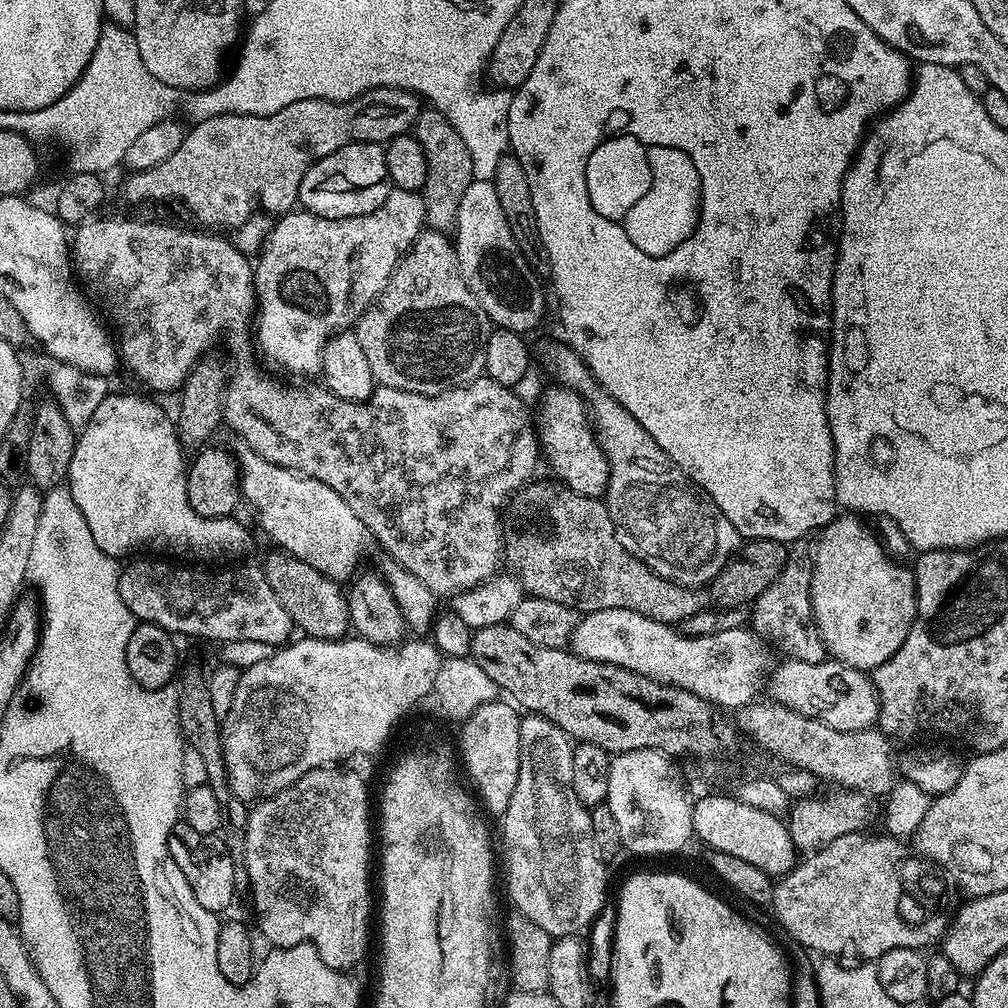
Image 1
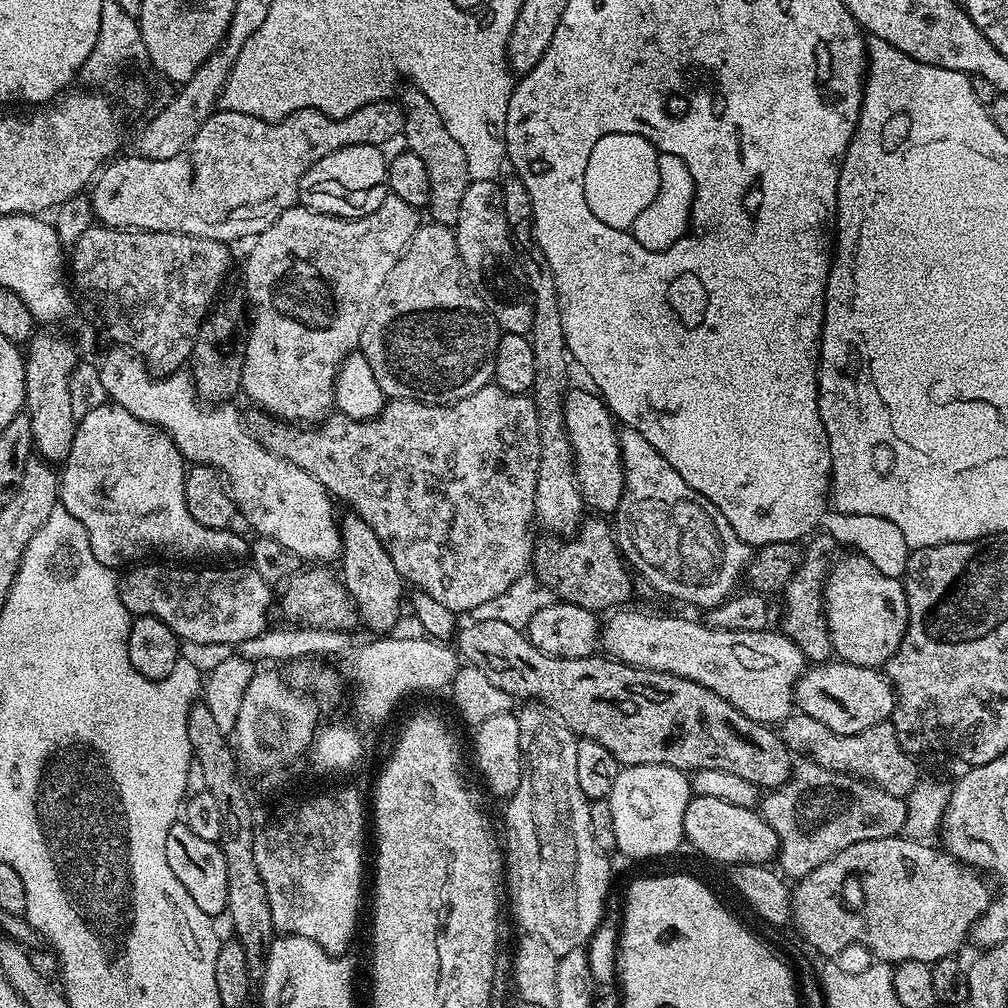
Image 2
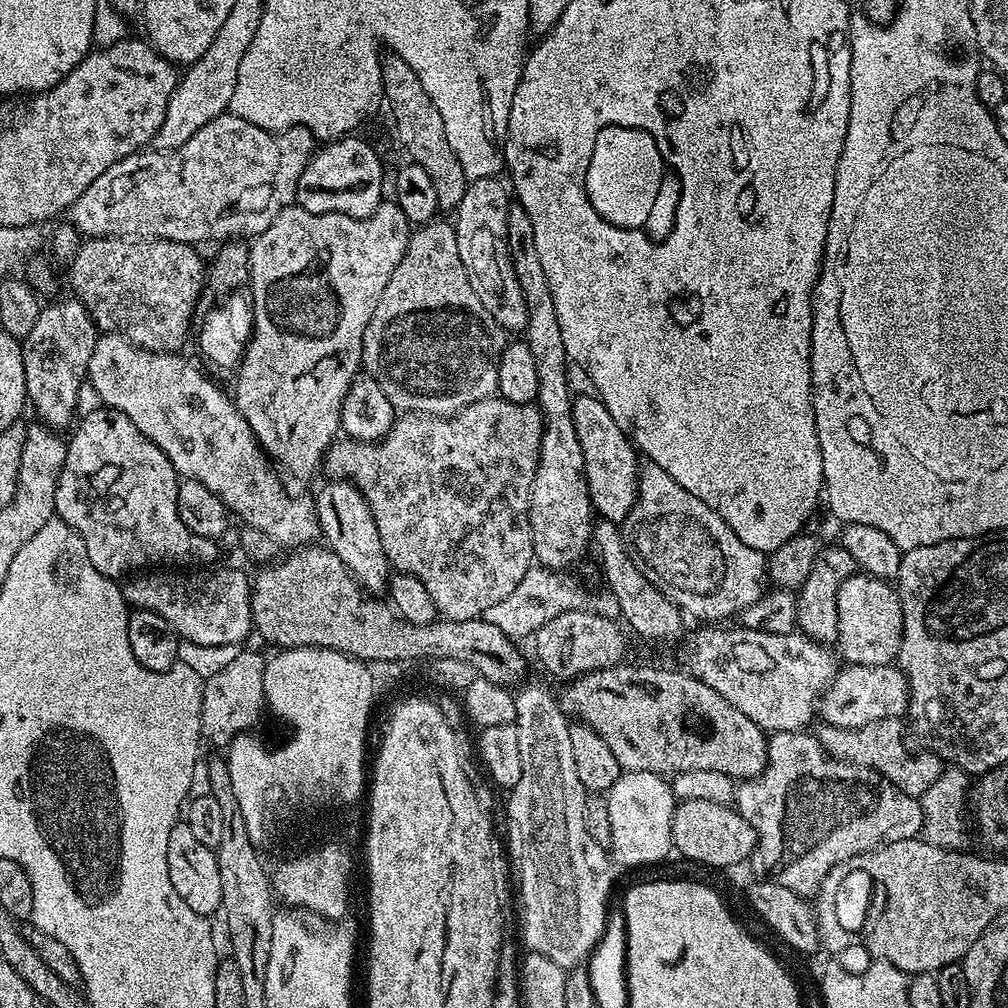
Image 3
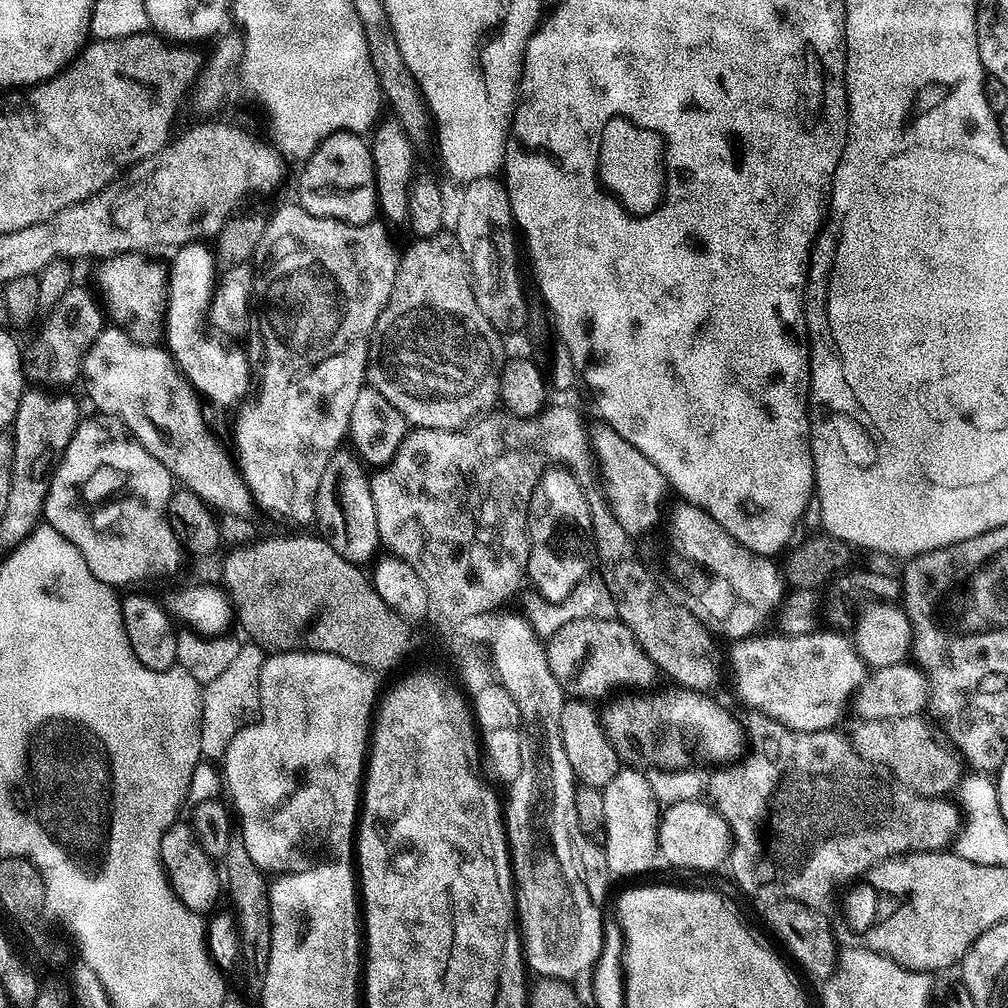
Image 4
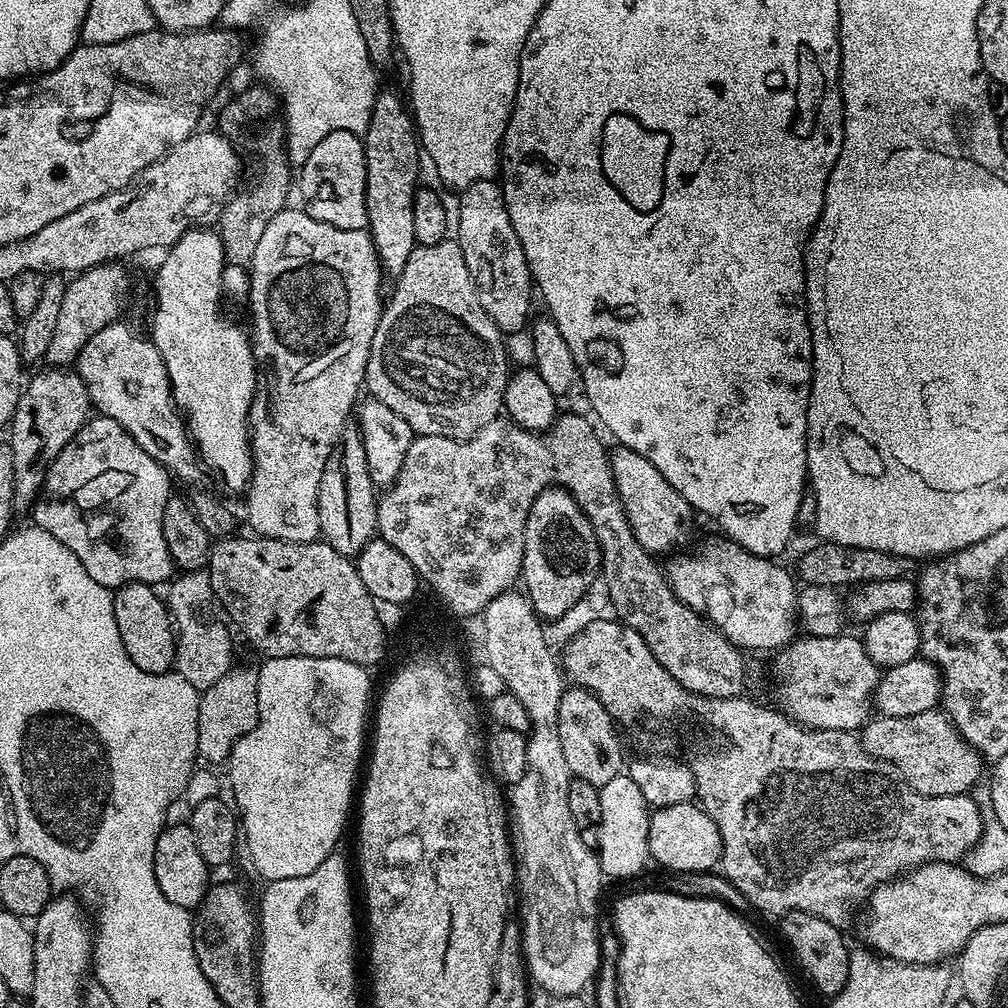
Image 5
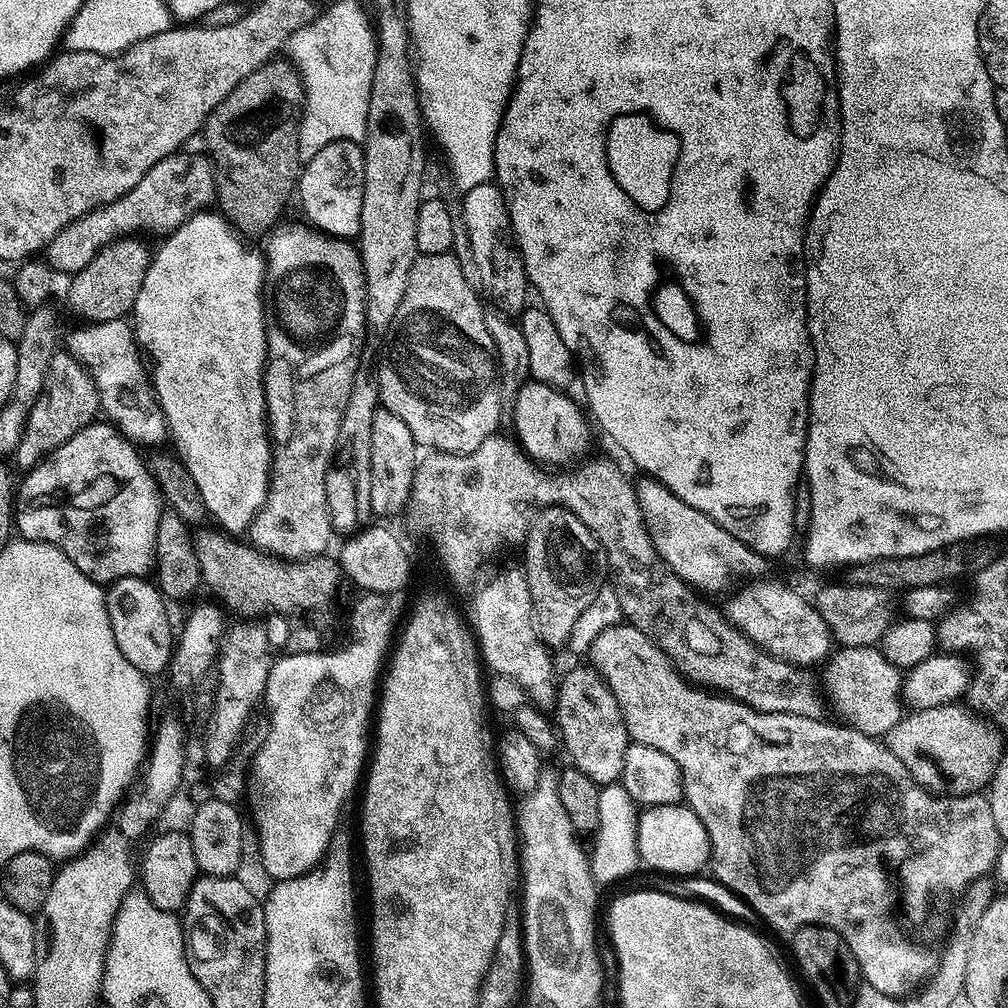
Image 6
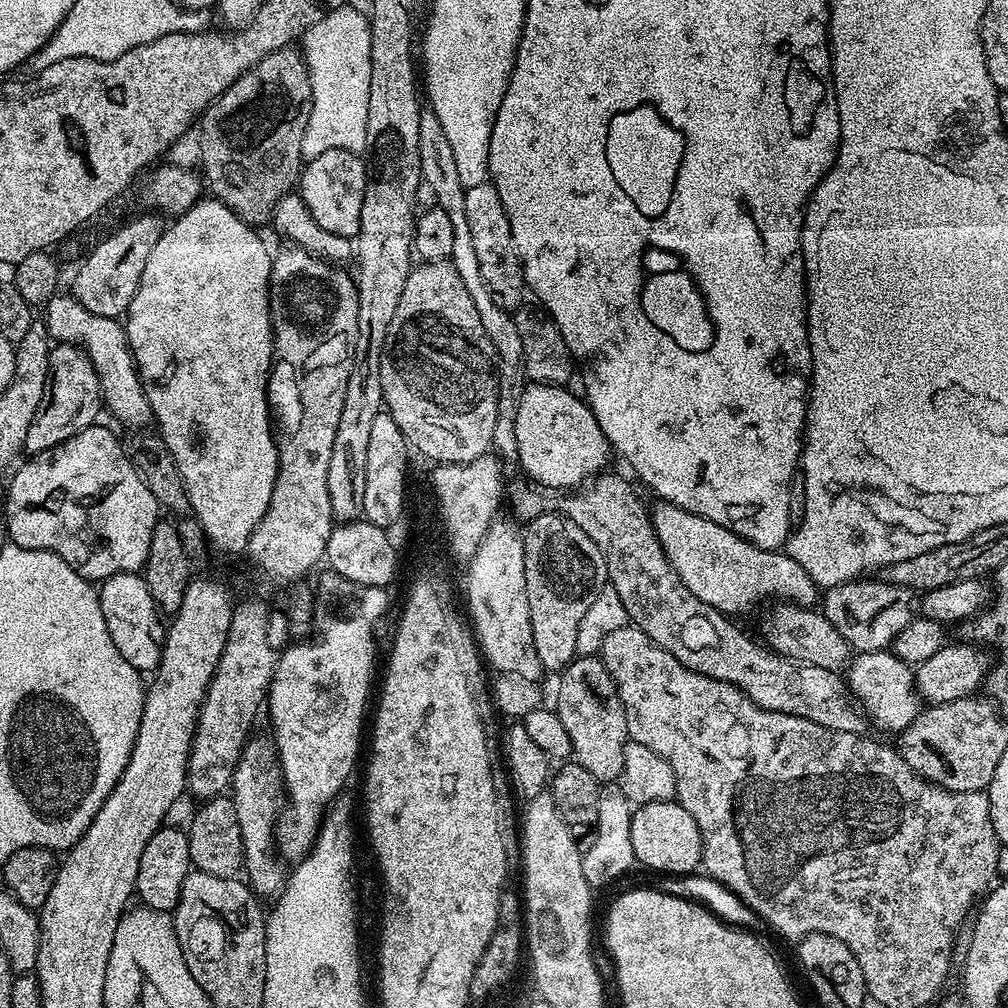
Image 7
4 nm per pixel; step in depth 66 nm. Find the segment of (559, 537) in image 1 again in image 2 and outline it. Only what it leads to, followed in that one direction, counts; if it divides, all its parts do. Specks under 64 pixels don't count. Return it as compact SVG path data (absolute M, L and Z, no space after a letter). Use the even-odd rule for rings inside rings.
M592 518L596 520L585 519L582 527L571 538L563 542L552 542L556 544L537 543L534 548L534 571L537 581L547 591L555 594L563 603L582 606L586 610L600 614L603 608L607 610L616 610L632 596L632 580L628 577L630 573L629 565L626 563L617 541L614 539L613 529L609 521L604 518Z

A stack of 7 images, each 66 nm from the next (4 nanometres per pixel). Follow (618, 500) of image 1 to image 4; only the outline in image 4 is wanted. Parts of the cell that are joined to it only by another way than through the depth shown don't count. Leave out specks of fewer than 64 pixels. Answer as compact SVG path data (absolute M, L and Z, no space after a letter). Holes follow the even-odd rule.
M676 502L668 516L668 572L672 576L659 577L660 587L666 595L675 604L690 610L690 614L701 620L709 632L717 637L725 636L728 642L753 635L759 629L756 627L779 609L786 595L786 581L775 559L742 546L733 536L726 534L710 514L687 502Z

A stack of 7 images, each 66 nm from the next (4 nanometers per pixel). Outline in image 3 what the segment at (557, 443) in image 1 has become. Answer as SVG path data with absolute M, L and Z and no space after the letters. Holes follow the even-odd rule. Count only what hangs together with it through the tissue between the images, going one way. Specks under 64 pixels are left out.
M595 394L577 395L572 401L572 417L578 442L582 446L584 477L595 515L601 521L612 520L618 526L623 525L624 519L636 504L636 491L640 485L642 460L638 449L620 429L618 422L610 418L610 410L606 410L606 406Z

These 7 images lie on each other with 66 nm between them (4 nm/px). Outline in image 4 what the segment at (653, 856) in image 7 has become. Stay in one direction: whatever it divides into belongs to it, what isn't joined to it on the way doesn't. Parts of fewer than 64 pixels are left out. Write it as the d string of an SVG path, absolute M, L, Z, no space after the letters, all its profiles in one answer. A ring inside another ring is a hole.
M683 800L663 809L658 852L662 860L676 868L697 868L700 872L708 872L729 859L730 840L726 835L726 825L719 815L714 814L713 805L703 804L702 800Z

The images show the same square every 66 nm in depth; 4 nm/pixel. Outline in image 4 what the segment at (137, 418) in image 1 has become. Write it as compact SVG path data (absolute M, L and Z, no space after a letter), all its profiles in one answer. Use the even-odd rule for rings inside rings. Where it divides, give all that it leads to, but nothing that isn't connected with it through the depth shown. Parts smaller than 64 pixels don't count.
M103 414L86 416L81 419L79 426L74 430L74 434L70 438L70 446L52 473L52 481L48 487L46 502L44 503L43 519L54 530L58 530L61 540L68 540L72 543L78 555L83 558L84 564L90 566L90 574L93 580L101 580L113 586L136 584L139 580L150 579L151 576L168 576L180 564L182 545L168 521L168 503L173 491L174 477L166 470L166 466L162 466L162 462L158 462L158 459L154 458L149 450L144 449L139 444L128 431L127 426L117 416L105 416Z

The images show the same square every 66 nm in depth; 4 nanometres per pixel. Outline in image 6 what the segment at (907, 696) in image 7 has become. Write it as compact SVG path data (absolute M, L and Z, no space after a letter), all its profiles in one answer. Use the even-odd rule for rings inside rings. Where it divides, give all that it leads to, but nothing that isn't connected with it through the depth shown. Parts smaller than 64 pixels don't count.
M841 647L827 657L824 666L823 695L826 700L826 695L828 695L833 710L841 716L839 719L847 727L856 728L862 734L873 738L882 738L900 721L902 715L902 672L881 654L879 647Z

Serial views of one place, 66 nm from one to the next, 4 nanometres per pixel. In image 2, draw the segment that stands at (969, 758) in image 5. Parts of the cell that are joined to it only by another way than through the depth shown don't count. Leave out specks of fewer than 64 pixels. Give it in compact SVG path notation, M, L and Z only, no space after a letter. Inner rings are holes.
M793 714L783 721L782 739L789 749L802 752L818 766L826 770L845 772L848 776L866 780L869 784L886 790L886 794L908 797L917 783L922 779L922 773L915 759L909 756L898 742L898 734L891 722L875 724L870 730L862 730L858 734L834 734L830 726L822 726L814 718L803 714Z

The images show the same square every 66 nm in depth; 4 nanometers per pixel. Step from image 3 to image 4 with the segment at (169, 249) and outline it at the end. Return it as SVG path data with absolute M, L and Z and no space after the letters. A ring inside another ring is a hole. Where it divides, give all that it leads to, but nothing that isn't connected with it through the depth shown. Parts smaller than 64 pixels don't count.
M120 252L101 259L96 268L95 291L107 319L115 327L124 329L134 342L159 345L166 332L170 272L148 258L139 252Z

